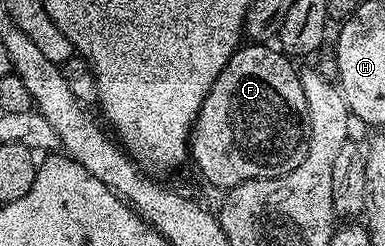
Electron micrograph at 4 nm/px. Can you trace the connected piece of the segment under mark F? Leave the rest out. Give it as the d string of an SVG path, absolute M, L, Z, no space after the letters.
M246 46L234 51L234 55L228 60L228 64L220 72L218 79L210 86L208 96L198 113L198 119L194 121L192 131L192 162L198 165L198 170L214 186L229 188L238 186L241 182L247 182L249 178L282 178L288 172L296 169L306 158L308 152L308 123L306 120L306 101L304 100L304 90L299 73L295 70L289 57L281 49L273 50L270 46Z

